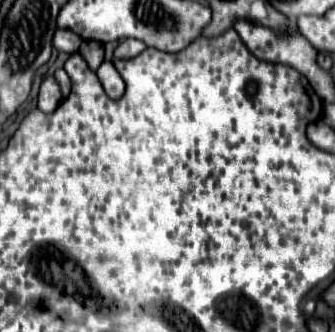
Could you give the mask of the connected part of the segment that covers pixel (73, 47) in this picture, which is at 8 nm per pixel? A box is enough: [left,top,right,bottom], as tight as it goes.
[54,30,82,54]

